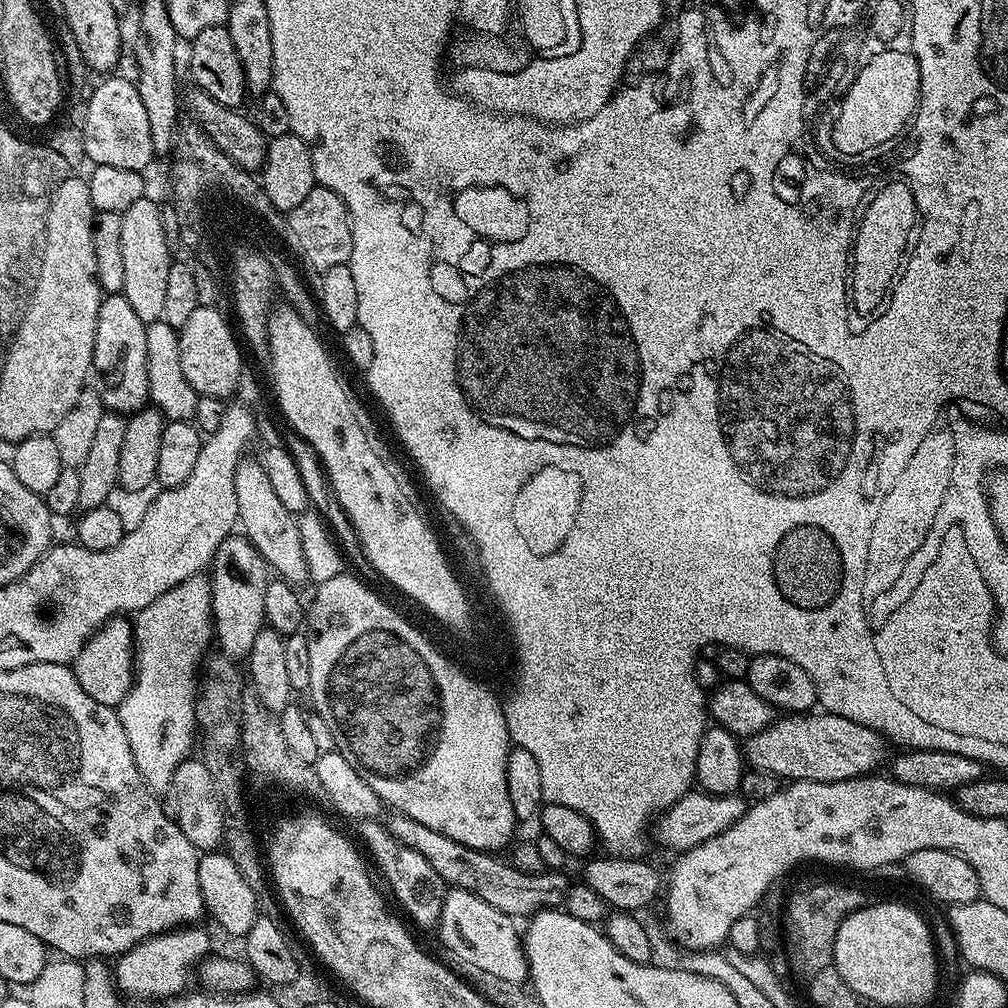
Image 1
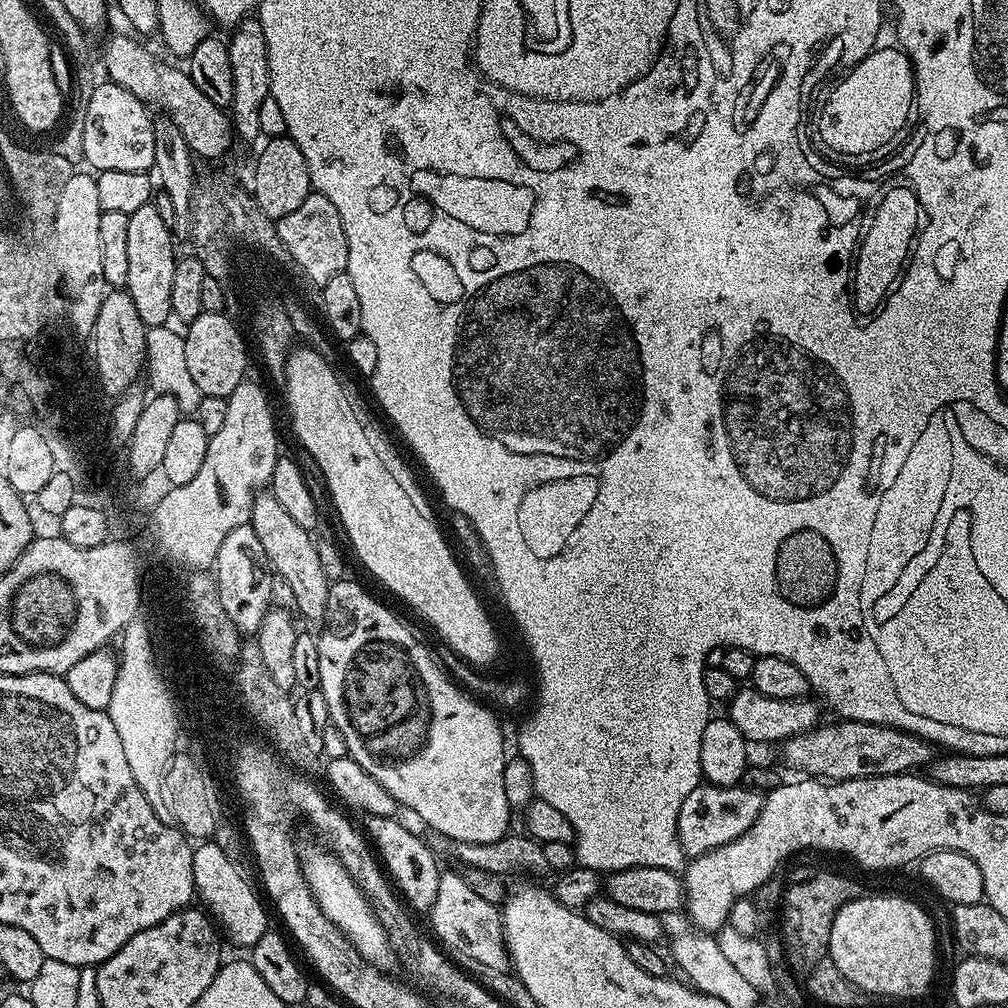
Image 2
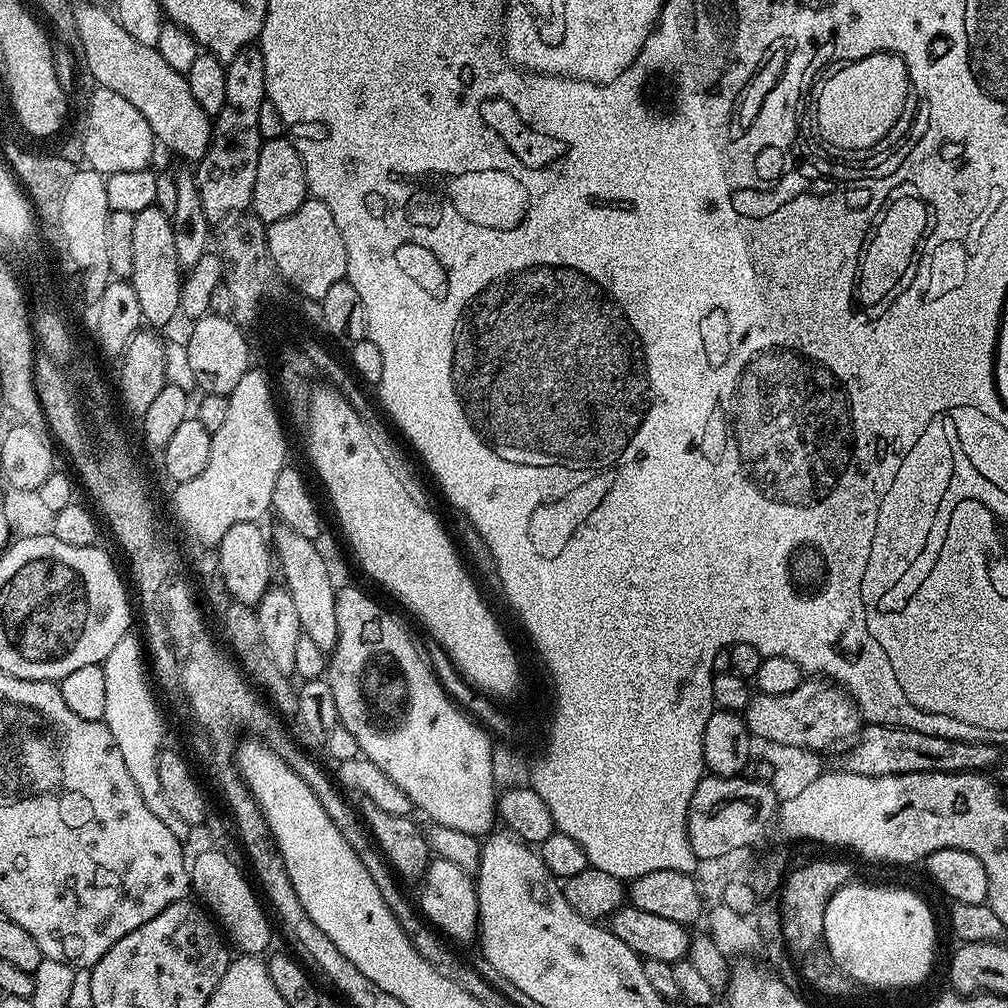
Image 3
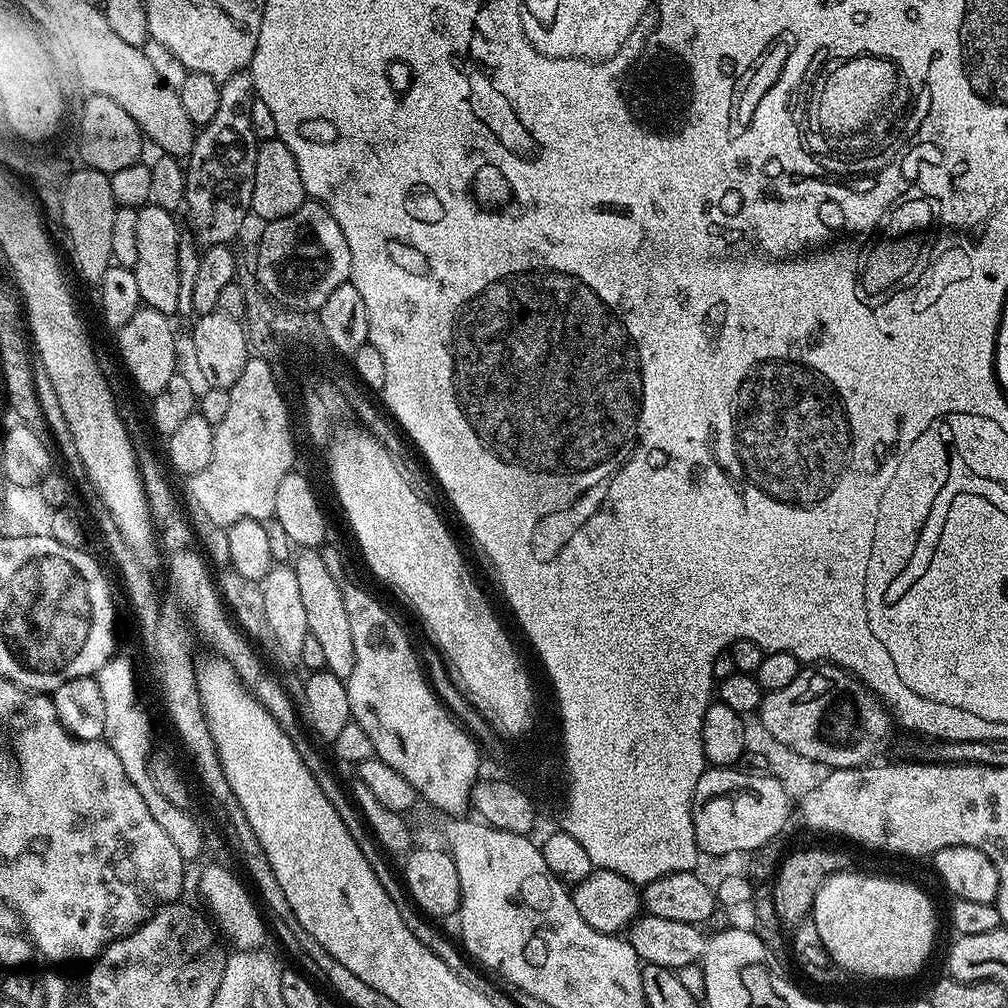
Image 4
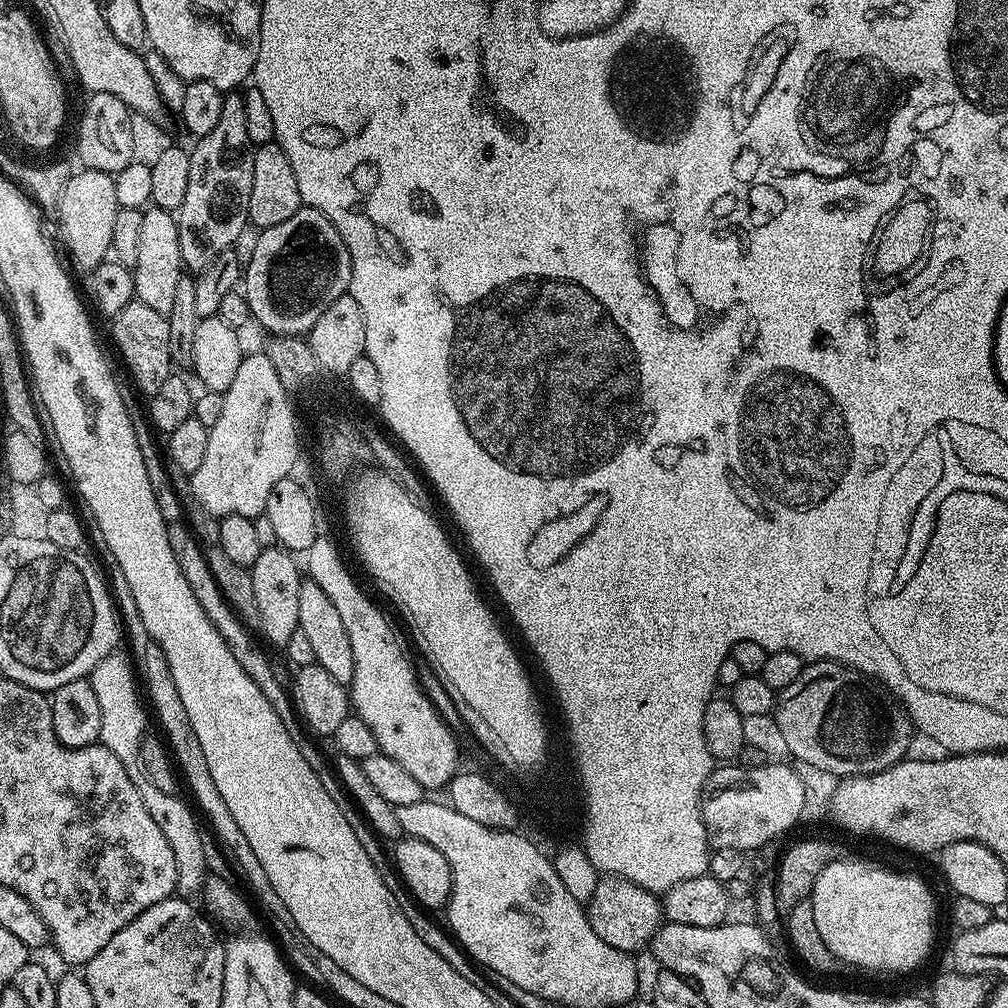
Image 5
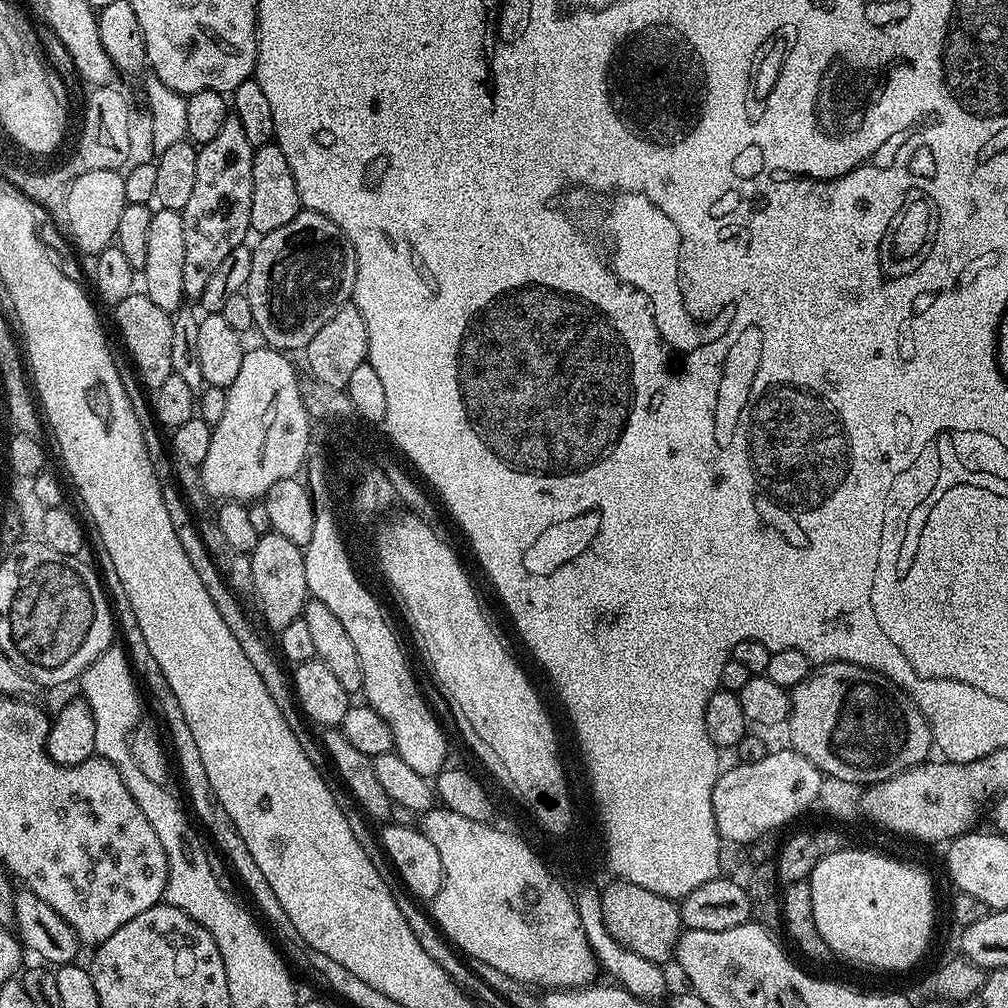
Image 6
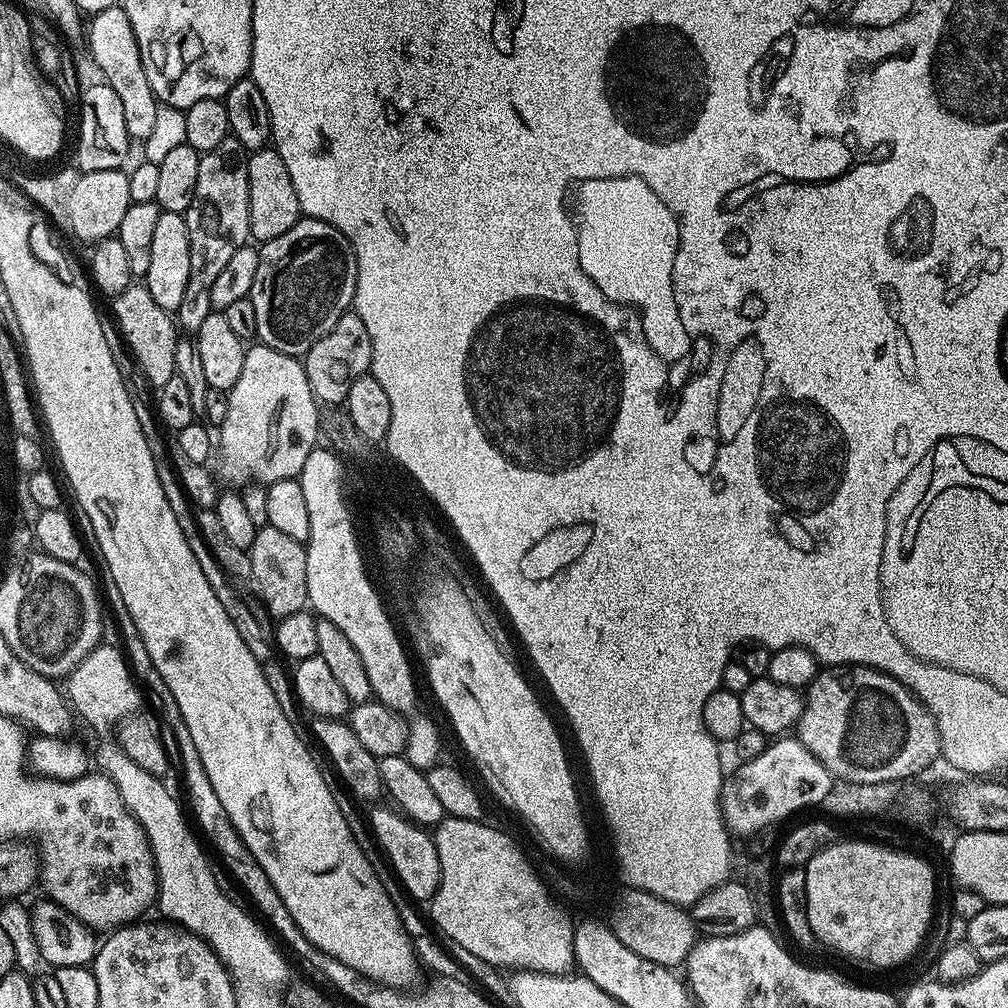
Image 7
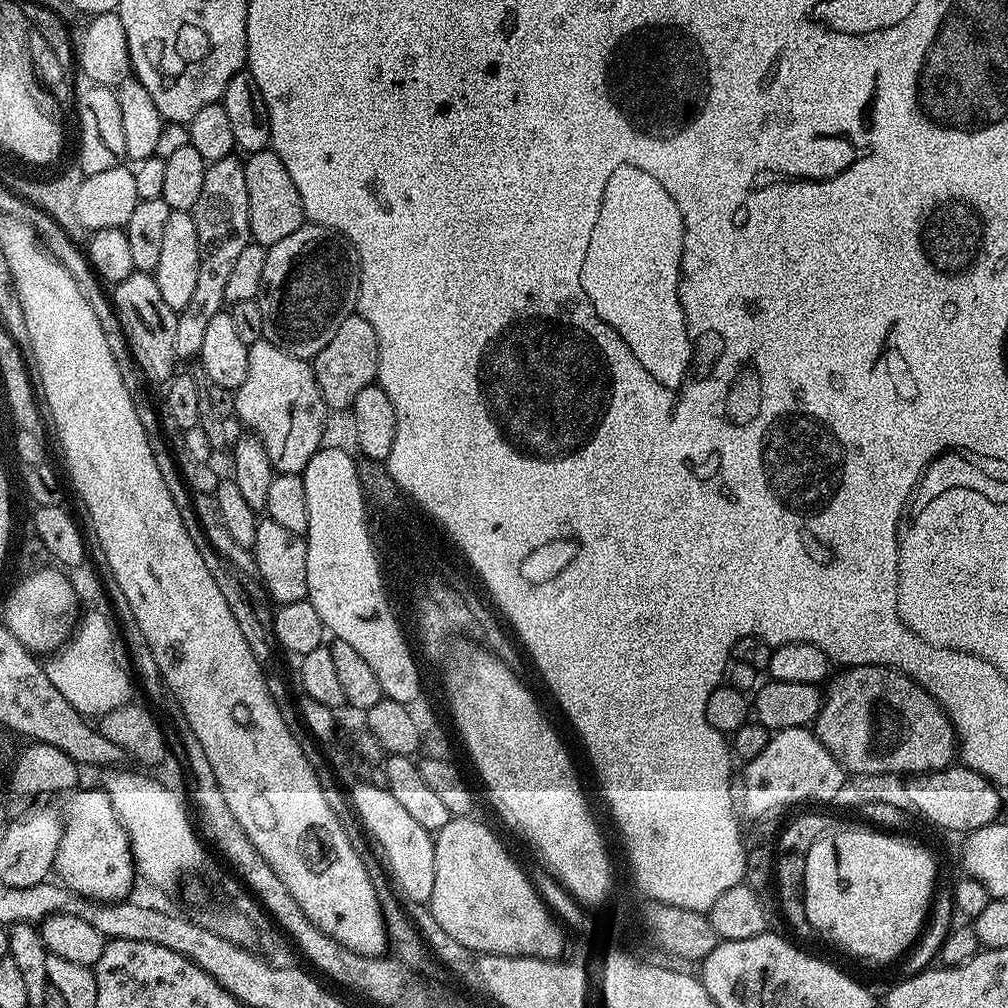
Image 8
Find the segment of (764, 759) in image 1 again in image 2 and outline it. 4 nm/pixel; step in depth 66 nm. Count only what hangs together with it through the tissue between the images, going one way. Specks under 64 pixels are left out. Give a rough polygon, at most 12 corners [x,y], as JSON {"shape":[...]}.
{"shape":[[841,719],[783,741],[825,782],[903,776],[937,749],[913,732]]}

